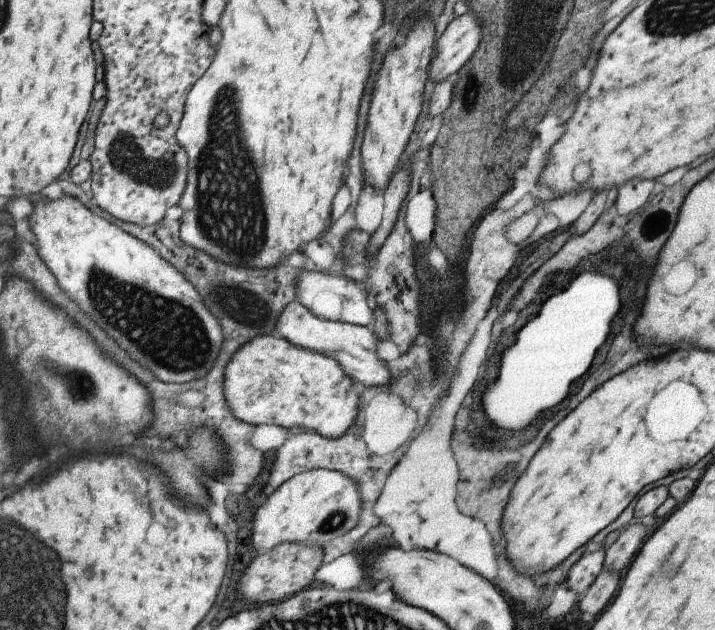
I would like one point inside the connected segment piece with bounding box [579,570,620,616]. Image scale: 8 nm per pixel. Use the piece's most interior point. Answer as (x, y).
(593, 601)

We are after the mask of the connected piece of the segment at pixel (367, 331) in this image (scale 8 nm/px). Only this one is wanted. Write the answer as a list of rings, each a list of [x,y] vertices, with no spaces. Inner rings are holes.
[[[294,299],[283,306],[277,318],[273,334],[291,342],[294,346],[305,348],[336,360],[342,370],[354,381],[364,386],[389,385],[391,377],[386,362],[376,356],[380,341],[372,328],[340,321],[329,321],[313,315],[301,302]]]

